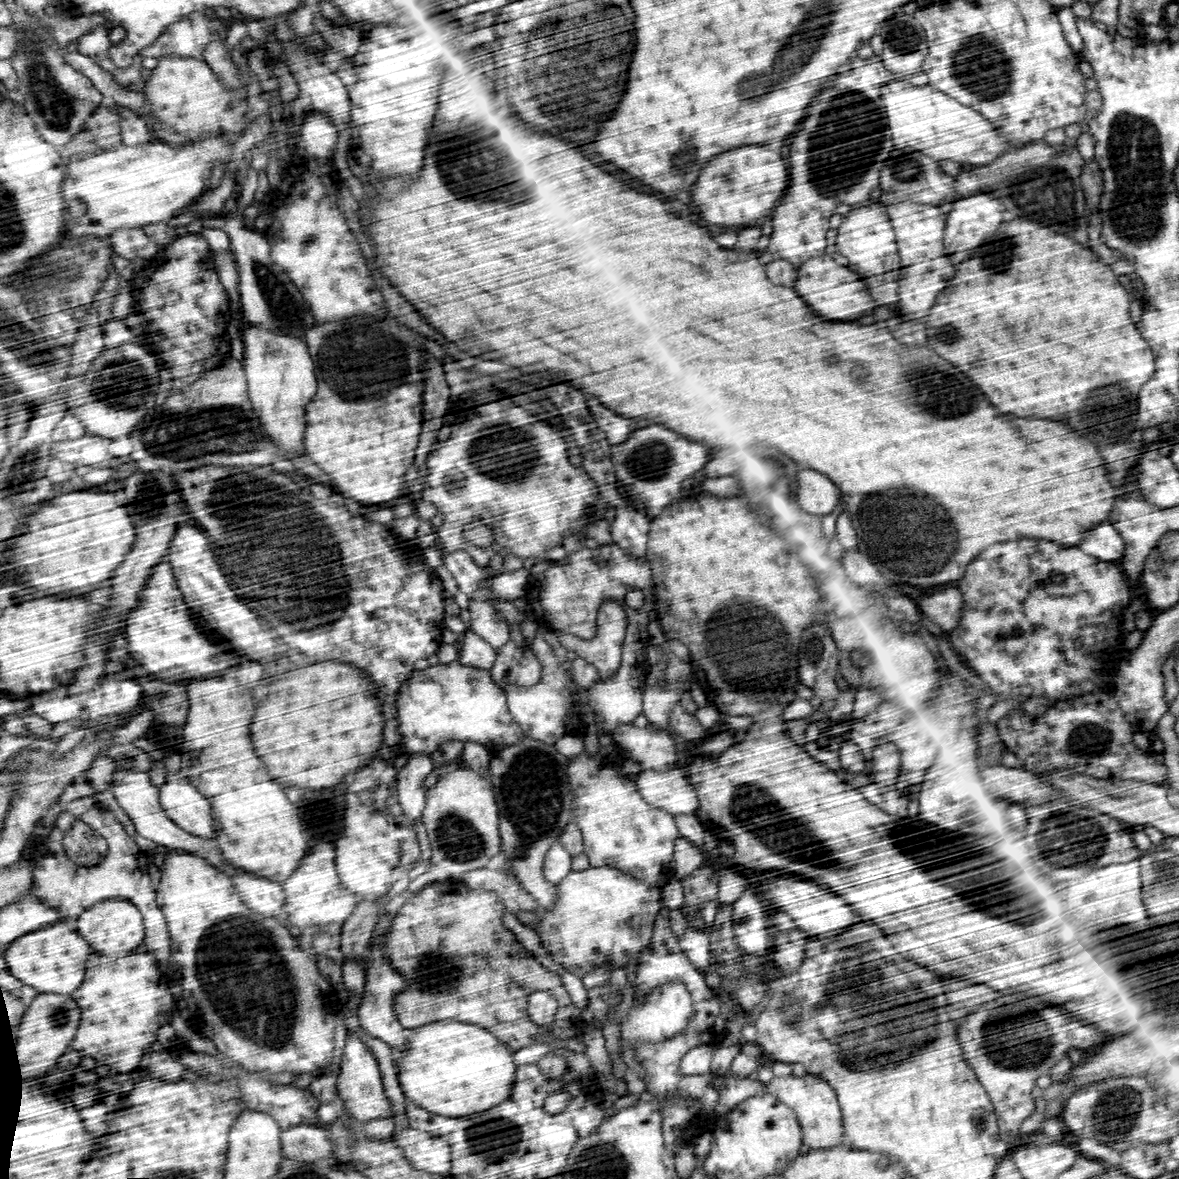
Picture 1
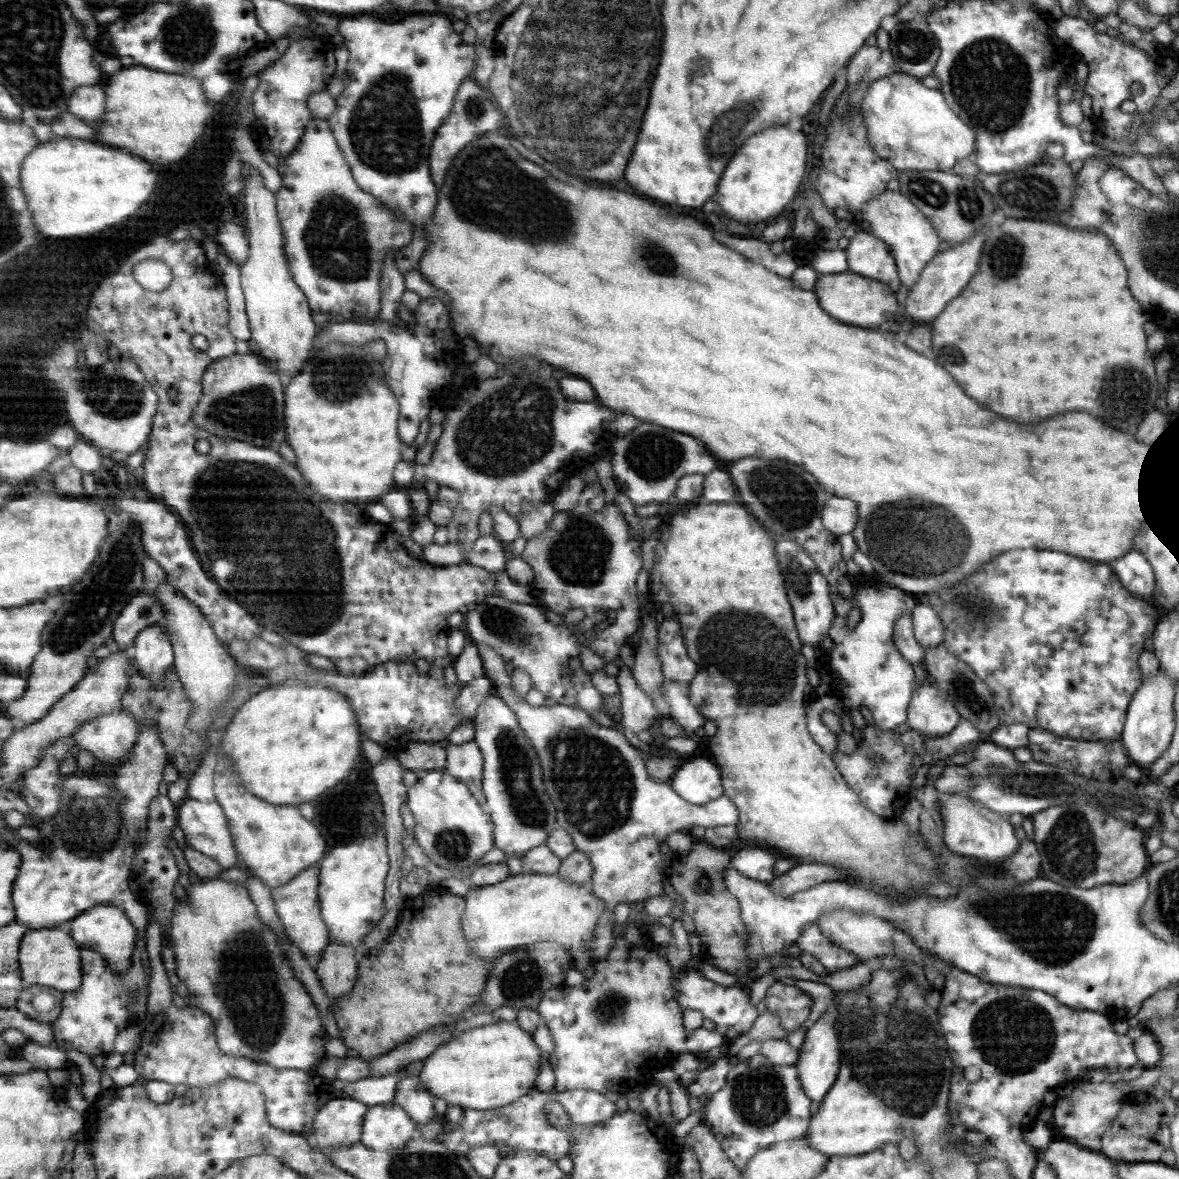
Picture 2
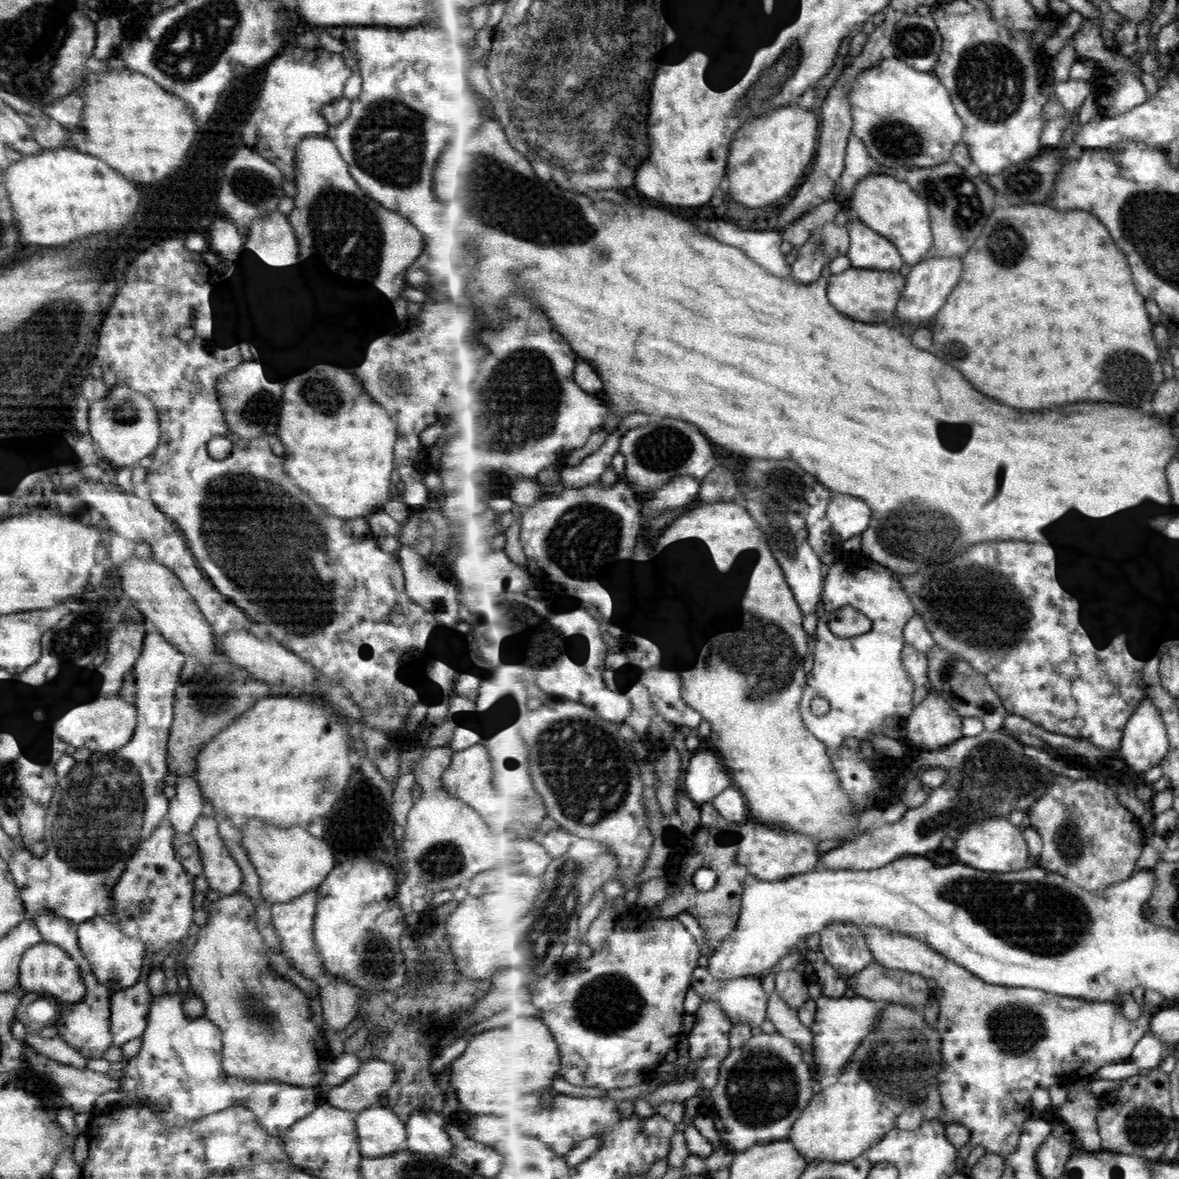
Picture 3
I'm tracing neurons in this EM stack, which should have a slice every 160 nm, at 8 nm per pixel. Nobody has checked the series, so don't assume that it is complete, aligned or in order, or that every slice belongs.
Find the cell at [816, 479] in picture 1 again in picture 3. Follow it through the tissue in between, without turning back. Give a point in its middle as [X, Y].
[849, 518]

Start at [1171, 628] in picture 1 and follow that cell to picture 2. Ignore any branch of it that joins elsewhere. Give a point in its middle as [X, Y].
[1151, 718]

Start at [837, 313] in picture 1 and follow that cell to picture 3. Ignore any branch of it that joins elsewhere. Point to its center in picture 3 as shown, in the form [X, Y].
[864, 296]

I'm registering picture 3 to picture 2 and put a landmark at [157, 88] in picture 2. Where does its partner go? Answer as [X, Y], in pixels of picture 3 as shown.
[158, 95]

